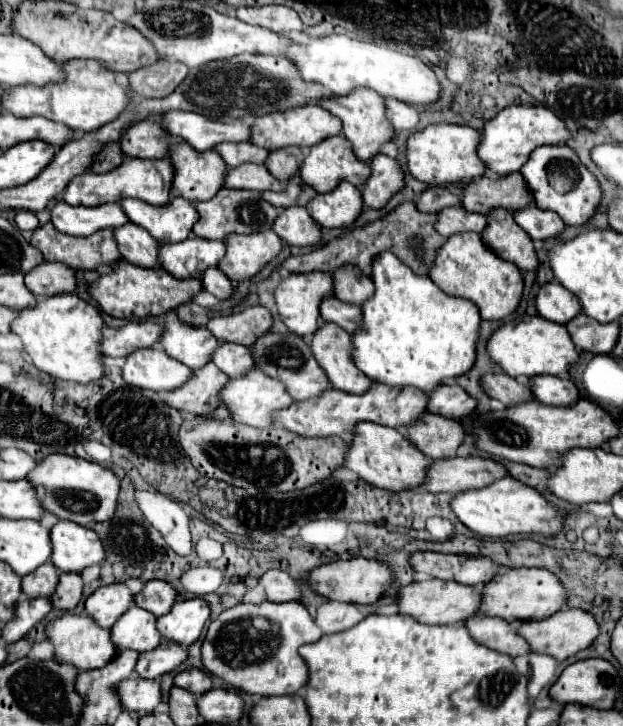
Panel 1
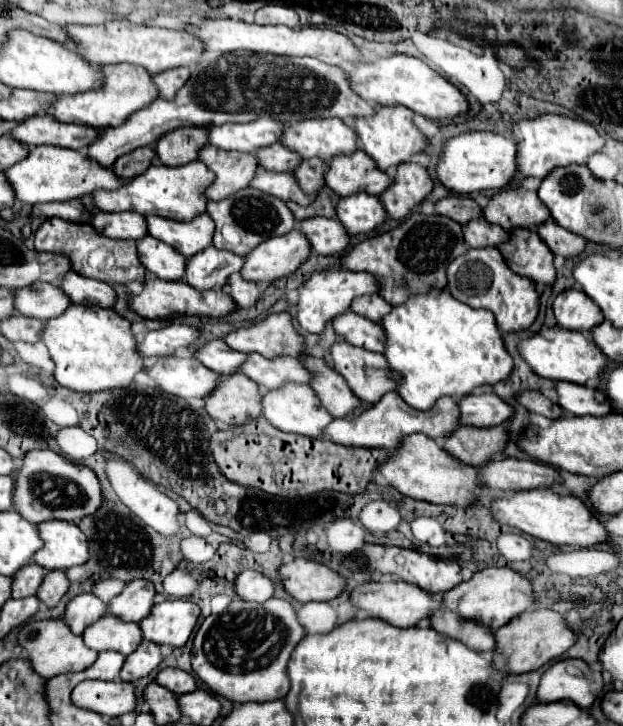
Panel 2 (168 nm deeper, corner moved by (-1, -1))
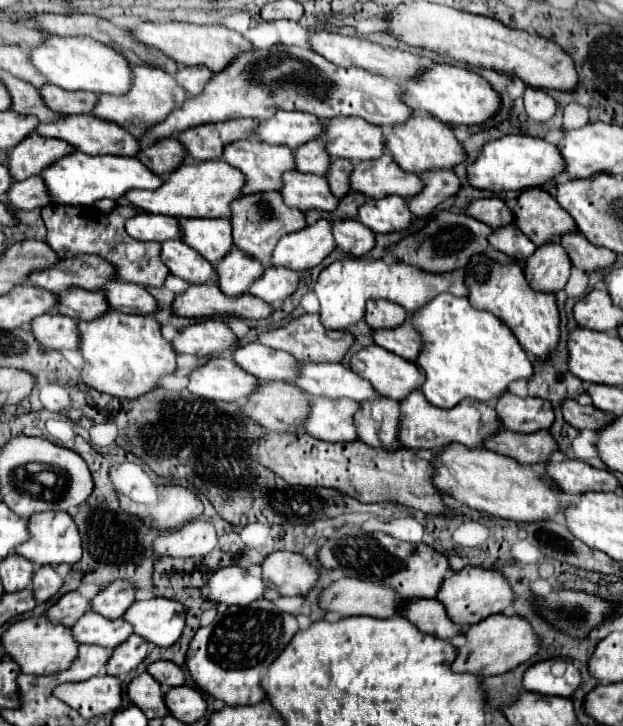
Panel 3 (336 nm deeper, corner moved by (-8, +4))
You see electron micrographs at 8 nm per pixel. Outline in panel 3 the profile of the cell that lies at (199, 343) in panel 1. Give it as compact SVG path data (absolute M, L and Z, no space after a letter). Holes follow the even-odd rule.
M250 342L238 346L232 354L232 362L236 362L242 370L256 376L262 382L268 380L292 380L298 374L298 362L280 350L272 350L258 342Z

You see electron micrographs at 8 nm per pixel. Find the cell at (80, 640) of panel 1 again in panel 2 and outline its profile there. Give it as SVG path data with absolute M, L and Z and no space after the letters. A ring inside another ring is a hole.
M49 619L49 621L29 621L29 623L25 623L19 629L17 643L25 649L27 659L31 663L31 669L37 675L41 675L43 679L49 679L49 677L59 675L59 673L83 671L97 657L97 651L85 647L83 639L73 635L69 631L69 627L65 625L65 621L61 621L61 619L57 619L57 621L53 621L53 619Z

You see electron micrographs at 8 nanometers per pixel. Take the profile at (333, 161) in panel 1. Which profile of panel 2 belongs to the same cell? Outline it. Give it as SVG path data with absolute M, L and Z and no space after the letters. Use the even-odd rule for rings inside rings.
M359 149L353 155L341 155L333 159L329 163L325 183L337 195L349 197L353 193L381 195L393 183L393 179L379 171L377 163Z

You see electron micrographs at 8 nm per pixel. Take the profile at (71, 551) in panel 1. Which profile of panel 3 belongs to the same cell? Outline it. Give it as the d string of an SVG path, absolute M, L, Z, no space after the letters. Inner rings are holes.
M44 512L44 514L34 514L28 520L28 530L30 530L30 540L24 542L16 552L22 554L24 558L44 566L58 566L58 564L76 564L82 558L82 538L78 532L78 526L74 518L66 512Z

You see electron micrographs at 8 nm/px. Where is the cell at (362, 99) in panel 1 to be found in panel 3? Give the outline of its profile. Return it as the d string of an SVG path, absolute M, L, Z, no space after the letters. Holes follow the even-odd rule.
M412 114L412 118L408 118L406 122L388 128L384 134L384 146L402 170L416 174L430 168L454 168L466 158L466 152L462 150L462 144L454 138L452 128L448 124L442 124L438 118L422 114Z

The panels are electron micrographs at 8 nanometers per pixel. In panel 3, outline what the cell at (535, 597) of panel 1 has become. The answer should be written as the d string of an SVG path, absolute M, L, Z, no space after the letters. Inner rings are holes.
M468 566L456 574L450 574L442 582L436 598L446 606L446 612L452 622L460 622L462 628L468 628L474 622L482 622L492 614L504 612L504 608L514 602L514 590L502 572L488 570L482 566Z

